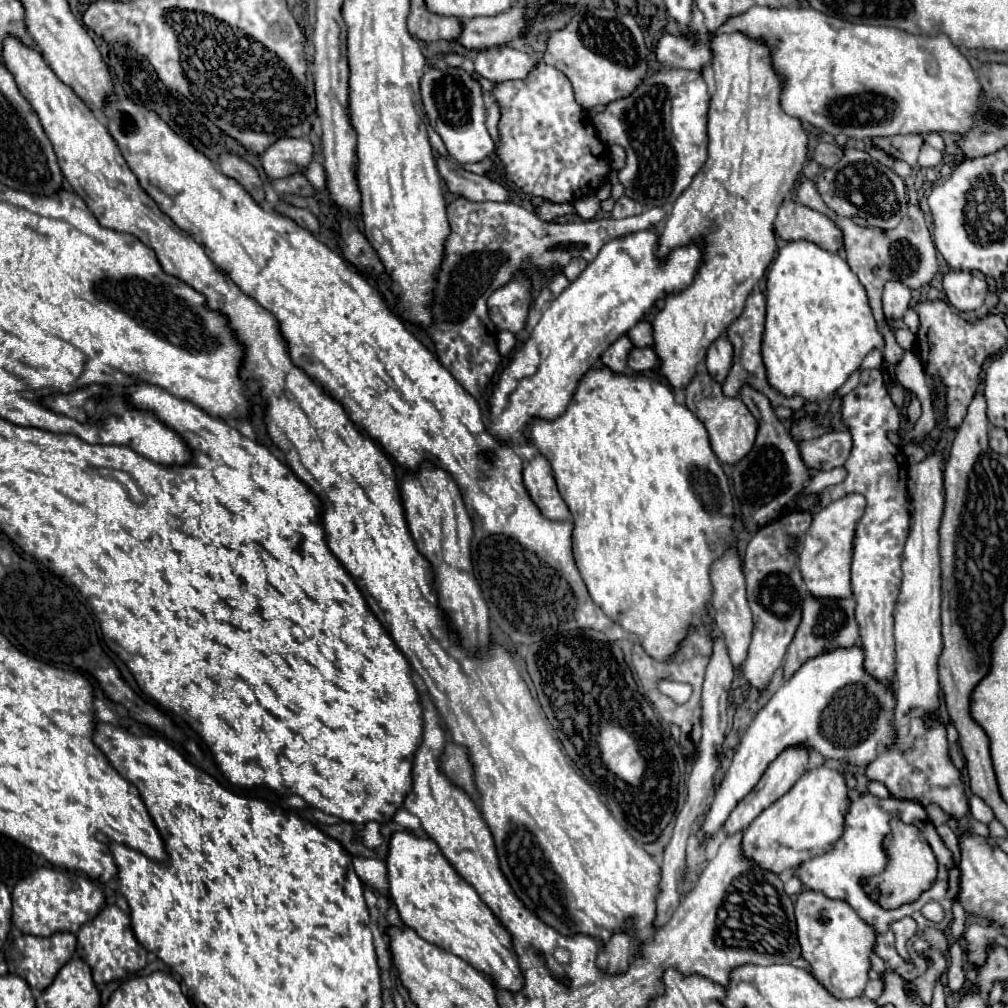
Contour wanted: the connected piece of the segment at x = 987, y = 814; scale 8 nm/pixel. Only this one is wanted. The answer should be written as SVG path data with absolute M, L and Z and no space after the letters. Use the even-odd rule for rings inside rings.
M971 795L971 815L981 821L981 823L991 823L995 817L993 817L993 811L983 803L981 797L977 795Z

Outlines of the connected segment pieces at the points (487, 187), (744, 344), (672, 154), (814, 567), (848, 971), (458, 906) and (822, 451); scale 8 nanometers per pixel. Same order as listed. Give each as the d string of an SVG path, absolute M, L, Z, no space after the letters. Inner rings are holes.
M437 157L439 175L445 179L449 191L457 197L473 199L473 203L483 201L511 201L507 187L489 179L487 175L475 175L459 167L451 157Z
M755 289L747 301L745 301L745 309L743 313L729 325L727 329L727 339L731 341L733 345L733 365L731 365L731 371L725 379L725 383L721 385L723 393L727 397L739 397L739 389L743 385L751 385L755 391L761 391L769 401L771 401L771 407L777 409L781 405L789 407L789 409L801 409L805 399L801 397L791 397L791 399L783 399L781 393L773 391L771 387L767 387L767 377L765 377L765 367L763 367L763 361L761 361L761 341L763 341L763 331L765 331L765 293L761 289Z
M665 69L645 79L629 97L609 103L605 111L593 119L599 139L603 143L617 143L627 153L625 167L617 171L617 179L629 199L639 201L645 209L663 207L675 203L675 199L691 185L693 175L703 167L707 159L707 111L709 93L703 77L695 71Z
M851 493L839 501L817 511L809 531L803 537L803 547L799 553L799 569L807 585L807 593L815 599L845 599L851 597L851 551L853 551L853 533L859 517L865 509L865 497Z
M803 889L795 903L797 917L797 941L801 945L801 957L809 963L811 975L835 997L853 999L861 997L869 981L867 971L871 967L869 955L875 945L875 929L859 919L859 915L845 903L833 901L825 895Z
M411 831L393 833L387 855L387 881L387 899L397 907L407 927L415 929L425 941L443 947L477 971L483 971L497 987L513 993L523 987L523 973L511 945L511 935L479 899L475 889L441 855L435 841Z
M829 431L817 439L799 441L801 459L811 471L835 469L845 463L851 451L851 435Z

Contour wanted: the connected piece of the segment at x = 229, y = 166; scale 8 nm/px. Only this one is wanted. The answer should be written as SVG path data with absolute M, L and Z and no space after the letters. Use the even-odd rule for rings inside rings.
M221 155L219 157L219 169L223 175L235 179L241 187L245 187L245 191L257 201L263 203L265 201L265 191L263 191L263 179L259 177L259 173L255 171L253 165L249 165L247 161L239 159L237 155Z

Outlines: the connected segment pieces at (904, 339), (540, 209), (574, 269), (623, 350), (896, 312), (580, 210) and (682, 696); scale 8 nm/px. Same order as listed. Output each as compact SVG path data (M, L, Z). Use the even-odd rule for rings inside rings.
M897 327L895 337L897 337L897 343L899 343L905 351L907 351L907 349L911 349L911 347L913 347L913 343L915 343L915 335L913 335L907 327Z
M543 201L541 205L537 205L535 213L537 213L539 219L549 221L549 219L557 219L557 217L569 217L575 211L573 211L573 203L549 203L549 201Z
M573 259L573 261L563 269L563 273L565 273L565 277L567 277L569 281L575 281L577 275L579 275L585 267L587 267L587 261L585 261L585 259Z
M627 335L619 337L603 355L601 355L601 365L609 367L613 373L625 373L627 369L627 353L633 347L633 343L627 339Z
M889 281L883 289L883 311L887 319L901 319L911 301L911 289L901 281Z
M585 195L575 201L575 211L581 219L593 219L599 213L599 199L597 195Z
M669 679L659 681L659 691L663 695L671 697L675 703L687 703L691 697L691 685L689 683L677 683L677 681L669 681Z

